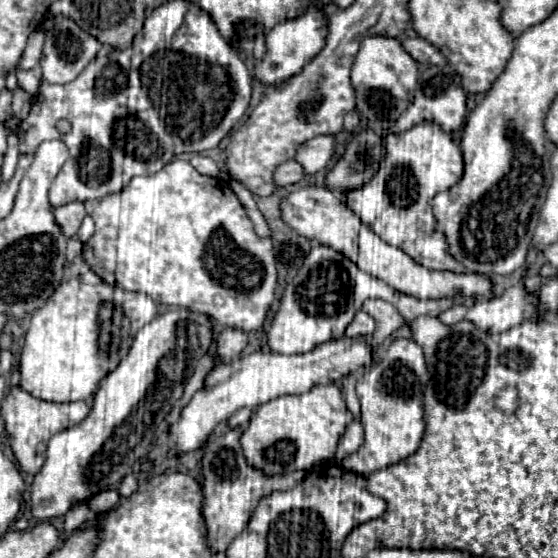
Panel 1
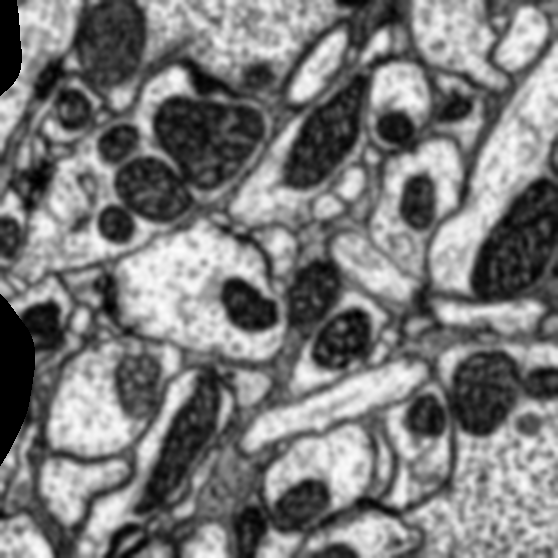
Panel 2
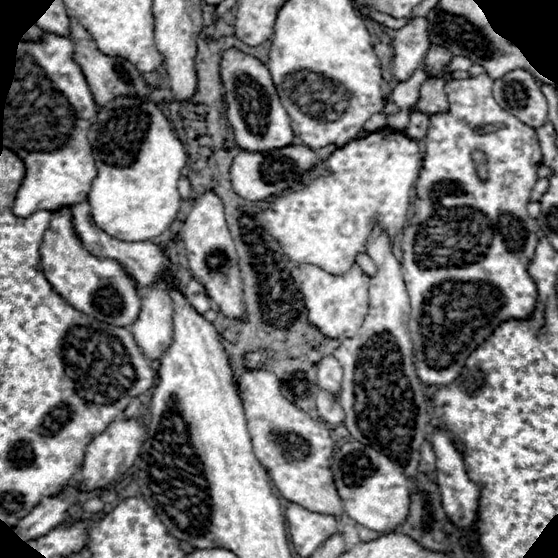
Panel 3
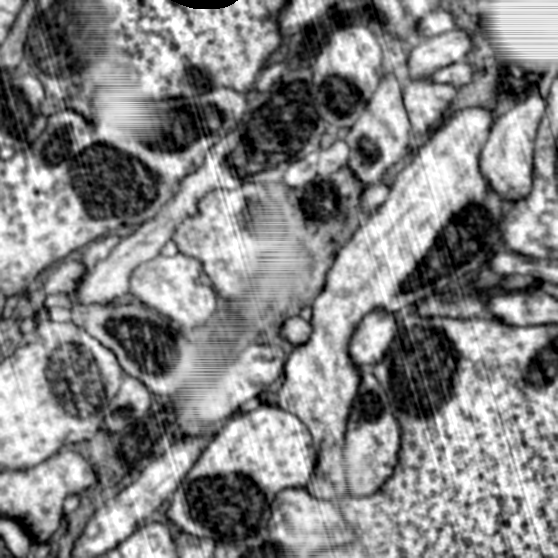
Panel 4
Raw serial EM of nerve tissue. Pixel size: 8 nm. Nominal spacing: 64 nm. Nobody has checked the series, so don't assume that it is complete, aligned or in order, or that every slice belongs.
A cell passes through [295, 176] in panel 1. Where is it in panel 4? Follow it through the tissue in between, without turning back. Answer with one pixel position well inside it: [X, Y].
[300, 173]

